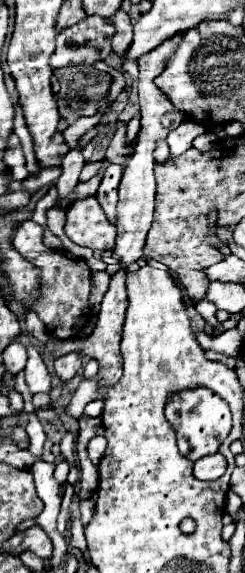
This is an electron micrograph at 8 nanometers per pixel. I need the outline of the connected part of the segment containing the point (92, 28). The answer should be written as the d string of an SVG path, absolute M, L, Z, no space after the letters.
M88 17L78 25L64 29L58 35L56 51L50 59L52 69L68 65L92 65L106 59L112 53L112 33L114 25L104 17Z

